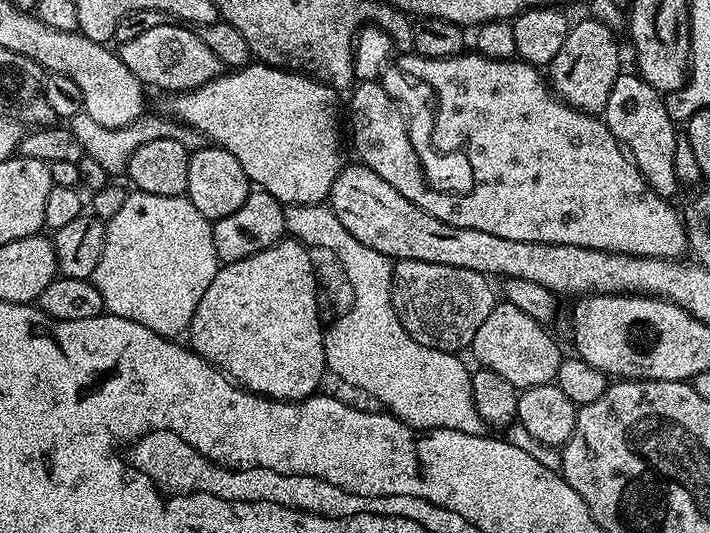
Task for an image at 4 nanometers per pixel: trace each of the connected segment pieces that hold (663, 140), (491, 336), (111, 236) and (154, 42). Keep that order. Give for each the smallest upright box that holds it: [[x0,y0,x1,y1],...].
[[602,74,678,198],[470,302,562,390],[91,191,222,337],[118,22,222,94]]

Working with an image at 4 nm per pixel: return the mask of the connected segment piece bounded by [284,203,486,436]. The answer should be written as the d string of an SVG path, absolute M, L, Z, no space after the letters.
M327 203L287 205L284 209L284 231L289 237L303 238L309 245L326 246L336 252L342 270L353 286L353 305L339 313L335 317L336 321L332 325L329 323L324 333L324 363L327 371L345 380L350 387L373 396L381 409L391 412L412 428L424 432L441 428L458 430L471 436L485 435L486 425L474 406L470 368L460 361L461 357L457 353L443 352L422 346L422 342L414 342L414 338L406 334L402 322L398 322L398 314L392 305L393 261L386 254L378 254L378 250L370 250L370 246L358 242L358 238L354 238L354 234L350 234L350 230L338 222L338 214L334 214Z

